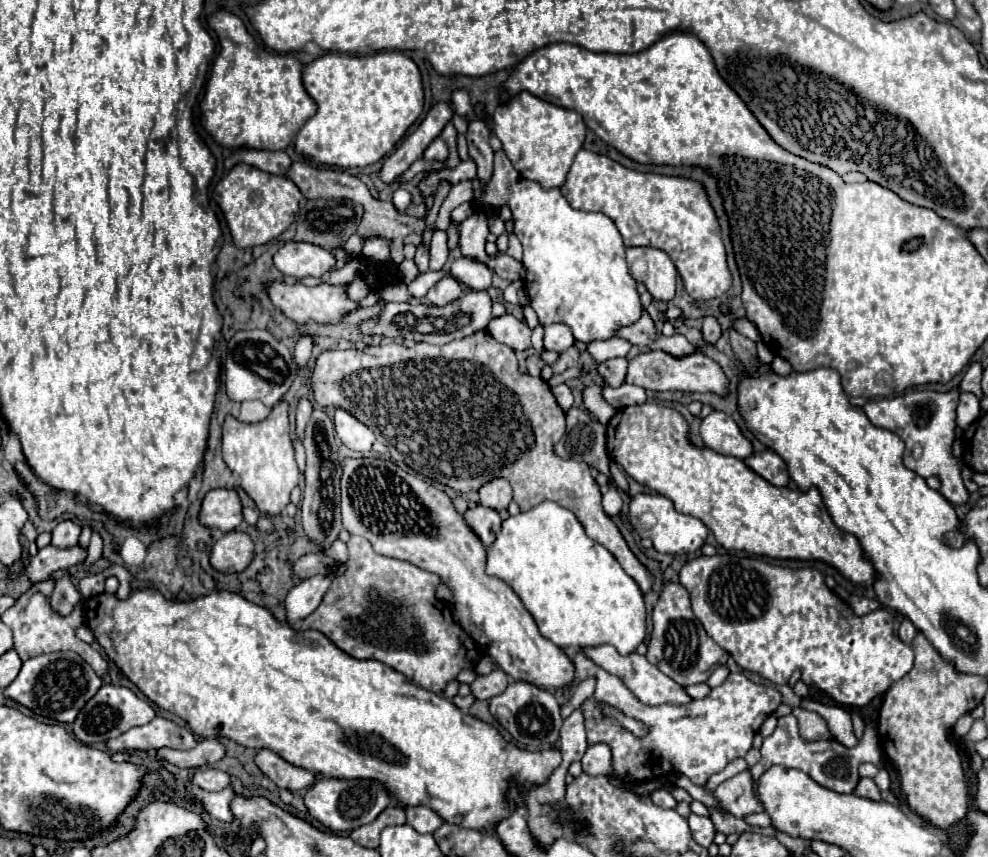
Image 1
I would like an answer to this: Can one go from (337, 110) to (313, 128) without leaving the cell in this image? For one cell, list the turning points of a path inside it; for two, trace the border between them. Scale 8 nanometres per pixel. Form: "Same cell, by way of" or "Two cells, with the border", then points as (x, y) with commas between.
Same cell, by way of (323, 124)

